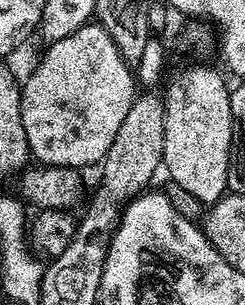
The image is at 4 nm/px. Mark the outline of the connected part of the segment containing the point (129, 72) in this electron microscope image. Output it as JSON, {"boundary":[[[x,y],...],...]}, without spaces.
{"boundary":[[[98,23],[79,27],[79,31],[52,42],[48,48],[41,63],[34,67],[33,74],[21,85],[23,131],[27,131],[30,154],[36,160],[38,157],[41,165],[84,170],[85,165],[104,162],[111,143],[115,143],[123,121],[139,96],[137,78],[121,49]]]}

